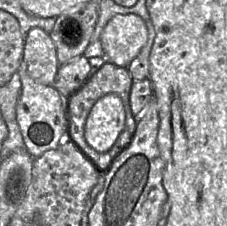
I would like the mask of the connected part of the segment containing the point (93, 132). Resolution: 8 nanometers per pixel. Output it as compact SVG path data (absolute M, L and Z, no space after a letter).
M113 93L92 107L85 125L85 139L98 153L108 152L125 129L126 112L121 98Z

